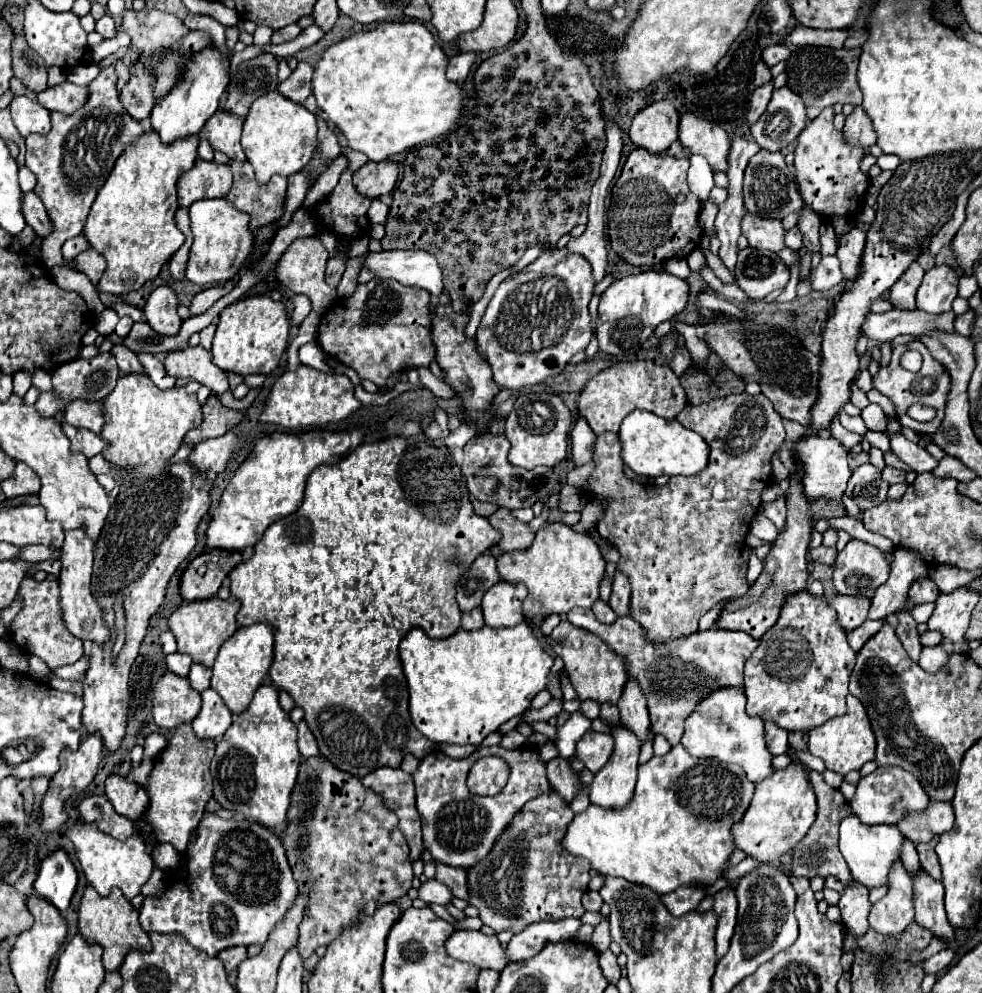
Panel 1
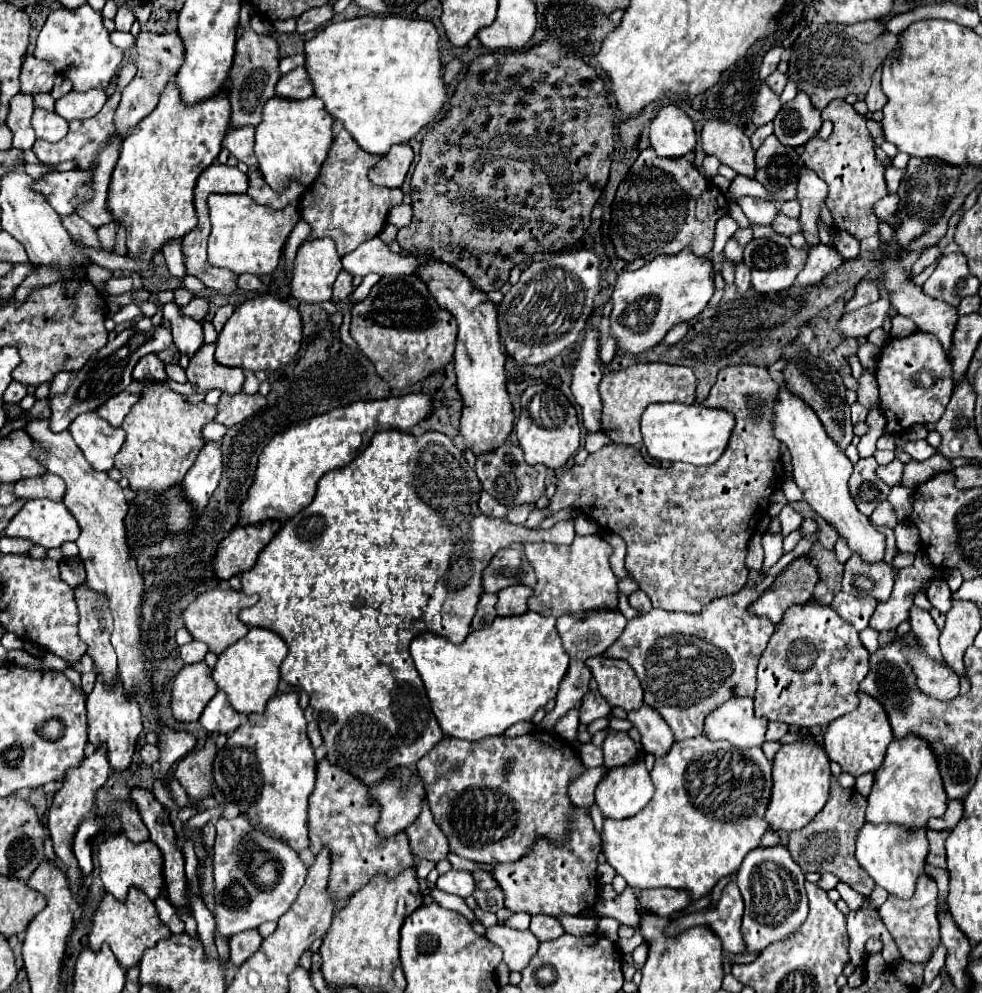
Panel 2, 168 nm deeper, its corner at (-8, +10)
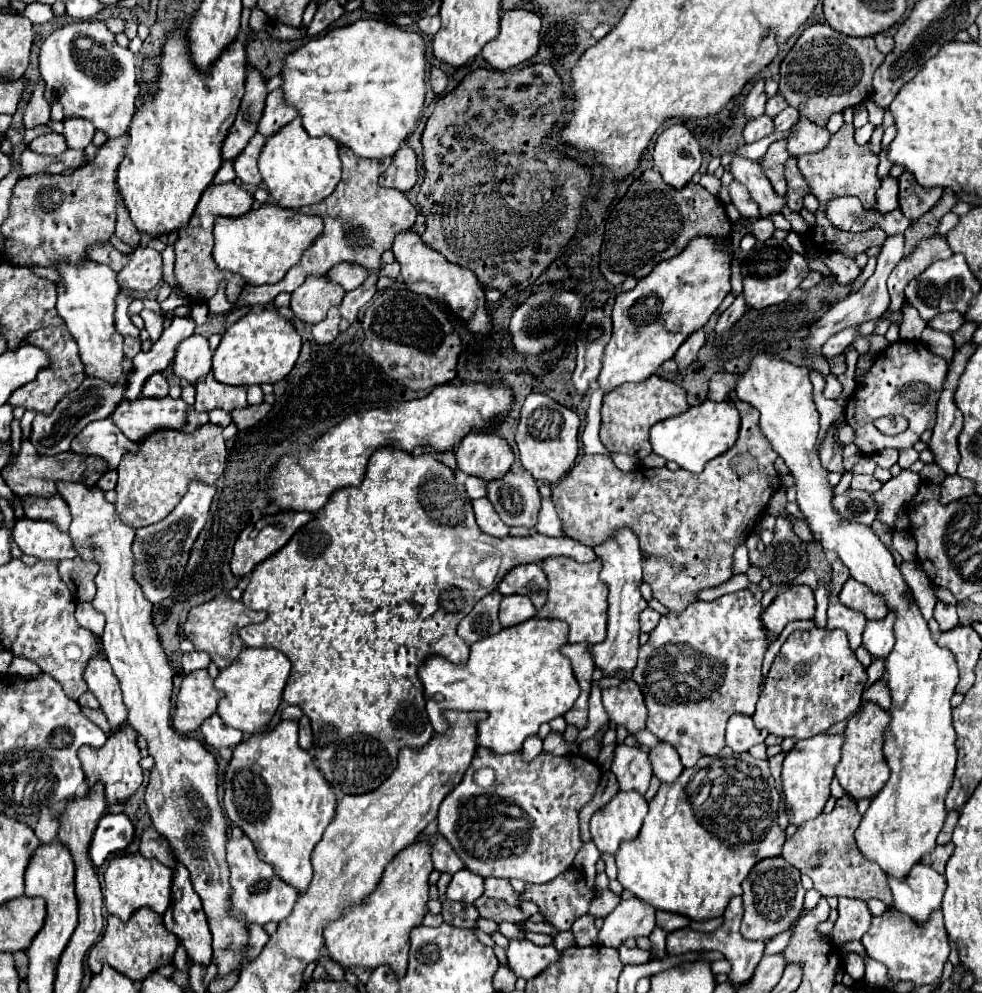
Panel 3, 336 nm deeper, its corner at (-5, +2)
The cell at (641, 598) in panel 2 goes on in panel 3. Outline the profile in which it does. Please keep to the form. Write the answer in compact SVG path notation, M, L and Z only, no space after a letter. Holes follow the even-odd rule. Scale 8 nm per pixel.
M646 608L642 614L640 614L640 624L642 624L642 632L652 632L656 628L660 620L660 614L652 608Z

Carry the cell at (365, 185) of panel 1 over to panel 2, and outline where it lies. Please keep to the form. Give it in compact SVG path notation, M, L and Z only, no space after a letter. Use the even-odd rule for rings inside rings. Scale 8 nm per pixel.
M397 144L395 148L391 148L391 152L387 156L383 156L375 168L371 168L369 172L369 180L377 186L401 186L409 166L413 162L413 150L407 144Z

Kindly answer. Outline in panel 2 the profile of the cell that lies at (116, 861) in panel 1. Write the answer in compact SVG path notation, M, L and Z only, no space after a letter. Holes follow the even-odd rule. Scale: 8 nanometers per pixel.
M123 832L109 836L99 844L99 866L101 866L101 880L107 892L111 892L115 898L125 900L129 886L137 886L141 892L145 892L151 900L159 896L159 890L163 886L163 856L159 848L151 842L145 840L143 844L131 842Z

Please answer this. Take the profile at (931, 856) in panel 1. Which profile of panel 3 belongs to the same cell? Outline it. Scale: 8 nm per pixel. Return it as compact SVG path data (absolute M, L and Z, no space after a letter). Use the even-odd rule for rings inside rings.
M950 842L950 844L944 844L944 846L936 846L936 850L928 856L928 864L930 864L936 872L944 874L946 862L948 862L948 858L952 856L952 852L954 852L954 844L952 844L952 842Z

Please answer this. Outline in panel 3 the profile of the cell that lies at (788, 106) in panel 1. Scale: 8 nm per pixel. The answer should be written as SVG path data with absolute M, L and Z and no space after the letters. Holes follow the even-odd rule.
M800 116L798 124L792 128L792 136L788 138L788 152L792 156L802 156L802 154L814 154L826 148L830 140L830 132L826 128L820 128Z

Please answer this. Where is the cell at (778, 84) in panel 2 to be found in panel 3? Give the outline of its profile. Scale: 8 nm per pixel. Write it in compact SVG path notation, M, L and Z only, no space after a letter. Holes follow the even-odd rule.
M776 94L774 98L770 98L770 100L766 102L766 116L776 118L776 116L778 116L778 112L782 112L786 106L788 106L788 104L784 102L784 98L782 98L780 94Z

